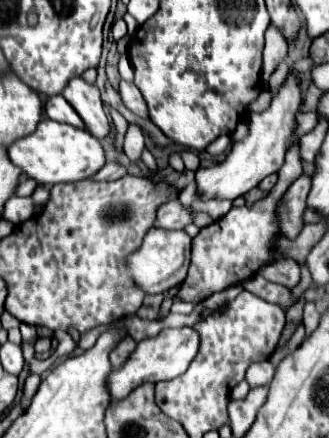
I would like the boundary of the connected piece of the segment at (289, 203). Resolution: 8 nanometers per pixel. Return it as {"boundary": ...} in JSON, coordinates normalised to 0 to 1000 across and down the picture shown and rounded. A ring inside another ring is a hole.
{"boundary":[[[918,397],[900,406],[881,429],[863,438],[839,470],[839,498],[851,507],[851,530],[875,543],[900,543],[918,525],[918,484],[930,479],[924,452],[942,434],[942,402]]]}

